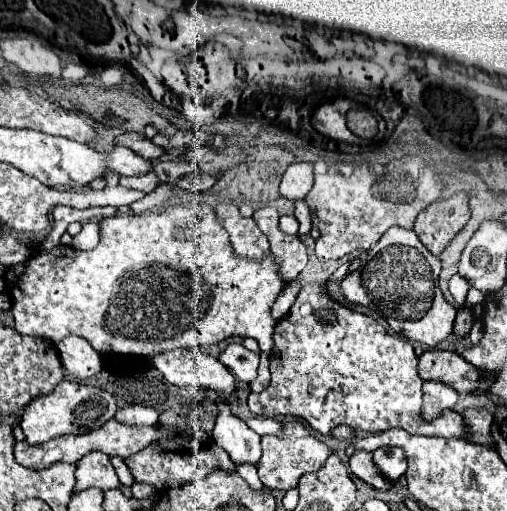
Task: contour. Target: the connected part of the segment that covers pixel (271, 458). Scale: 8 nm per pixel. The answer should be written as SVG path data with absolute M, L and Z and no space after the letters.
M283 420L283 434L279 436L261 436L261 444L263 444L263 456L257 464L257 470L259 470L259 478L261 482L265 482L265 488L269 490L289 490L289 488L295 488L299 478L307 472L313 472L313 470L319 470L327 456L331 454L331 448L323 442L319 442L309 430L305 424L301 422L289 422L289 420Z

